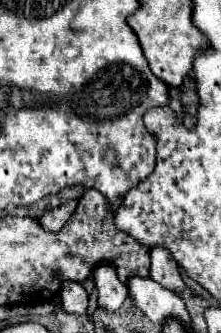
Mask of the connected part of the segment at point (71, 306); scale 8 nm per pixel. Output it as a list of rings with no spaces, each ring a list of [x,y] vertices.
[[[64,281],[60,289],[60,299],[62,299],[62,307],[68,313],[88,315],[88,293],[80,283]]]

